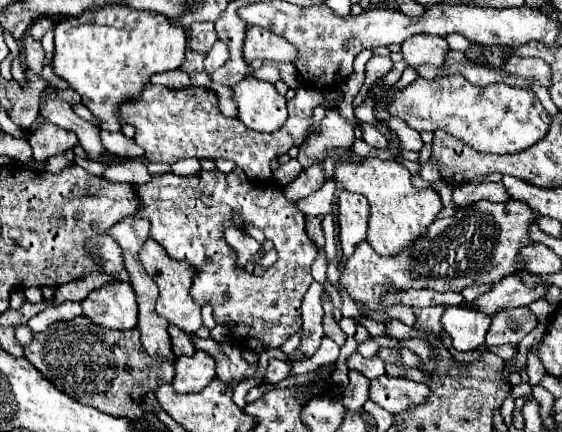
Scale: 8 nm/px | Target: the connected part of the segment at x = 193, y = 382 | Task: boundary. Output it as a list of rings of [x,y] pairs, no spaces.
[[[195,351],[191,357],[177,357],[173,387],[177,393],[199,393],[215,375],[215,359],[205,351]]]

